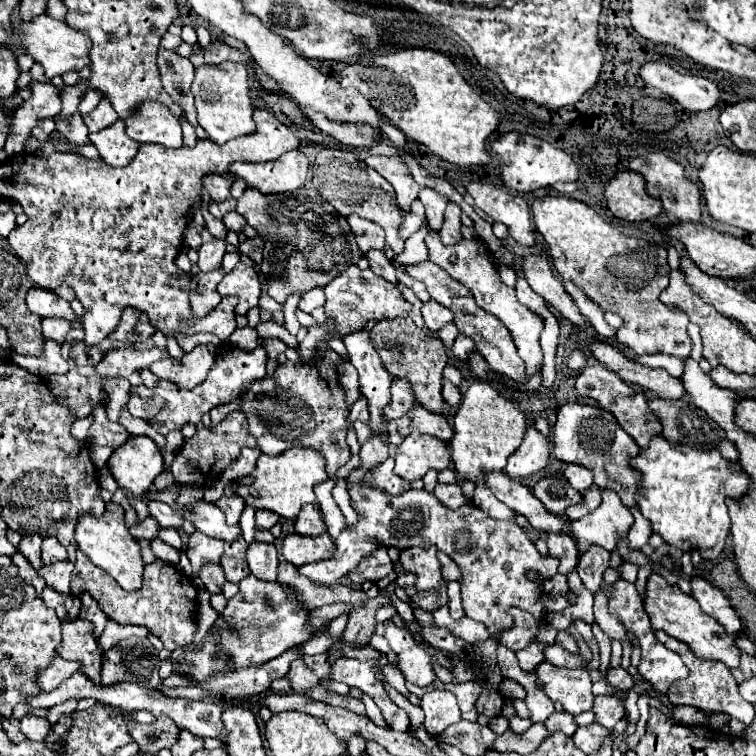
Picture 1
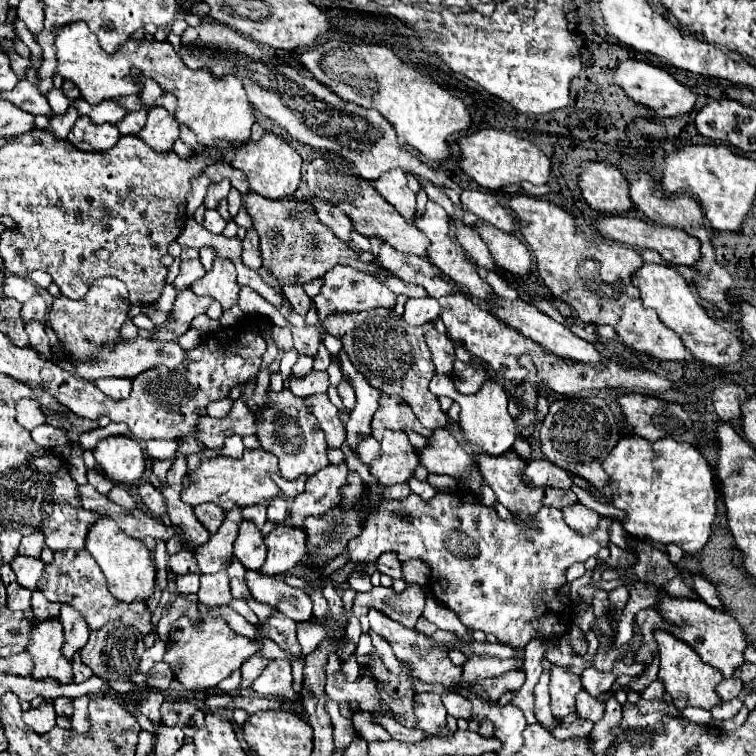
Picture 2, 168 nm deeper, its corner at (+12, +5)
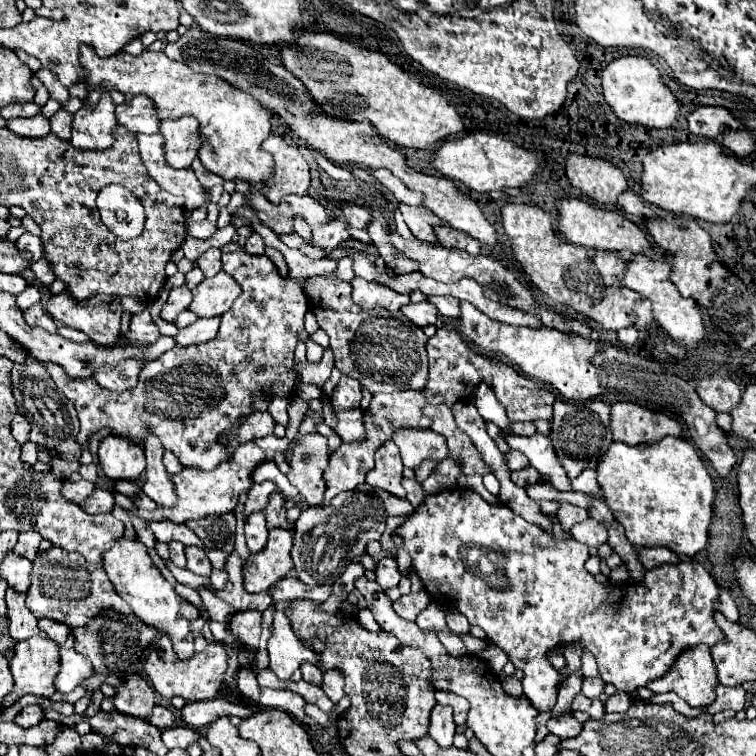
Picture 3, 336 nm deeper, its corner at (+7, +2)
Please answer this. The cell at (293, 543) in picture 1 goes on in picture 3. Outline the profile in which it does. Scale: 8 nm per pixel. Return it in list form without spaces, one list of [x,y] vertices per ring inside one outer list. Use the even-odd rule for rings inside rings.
[[[271,529],[265,549],[257,555],[249,555],[247,559],[243,569],[245,589],[249,593],[259,593],[281,581],[293,569],[291,549],[293,533],[285,529]]]

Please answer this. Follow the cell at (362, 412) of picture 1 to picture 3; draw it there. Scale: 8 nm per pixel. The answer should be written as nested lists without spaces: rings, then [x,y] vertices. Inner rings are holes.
[[[341,375],[333,395],[331,395],[335,411],[351,411],[353,407],[359,407],[361,403],[361,383],[355,379],[349,379],[347,375]]]

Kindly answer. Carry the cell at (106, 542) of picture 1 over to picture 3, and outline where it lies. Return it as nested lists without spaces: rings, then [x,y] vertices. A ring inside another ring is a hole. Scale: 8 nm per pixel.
[[[121,537],[117,543],[105,551],[103,555],[103,569],[109,575],[115,591],[129,603],[133,613],[147,625],[157,627],[161,633],[167,633],[173,641],[173,649],[179,659],[189,659],[193,655],[193,643],[187,641],[191,633],[191,621],[199,617],[199,609],[185,599],[181,599],[175,589],[163,579],[159,569],[155,567],[153,559],[147,553],[147,547],[139,539]]]

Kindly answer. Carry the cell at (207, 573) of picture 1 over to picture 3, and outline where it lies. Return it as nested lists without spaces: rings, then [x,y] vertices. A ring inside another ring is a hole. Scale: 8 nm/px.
[[[171,541],[169,549],[171,549],[171,561],[177,567],[185,567],[185,545],[177,543],[177,541]]]

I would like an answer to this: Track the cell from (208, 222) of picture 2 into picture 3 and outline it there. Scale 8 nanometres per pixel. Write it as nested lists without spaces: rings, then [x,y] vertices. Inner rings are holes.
[[[207,219],[205,221],[199,221],[199,223],[189,223],[187,225],[187,233],[191,235],[191,237],[197,237],[197,239],[207,239],[207,237],[211,237],[213,233],[217,231],[217,225],[215,223],[209,223]]]

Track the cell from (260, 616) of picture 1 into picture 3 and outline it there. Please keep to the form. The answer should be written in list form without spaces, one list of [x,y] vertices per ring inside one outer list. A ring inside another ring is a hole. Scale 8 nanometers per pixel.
[[[159,635],[153,645],[149,647],[147,661],[145,661],[145,673],[151,679],[151,685],[157,693],[161,693],[165,699],[171,699],[173,695],[181,695],[187,703],[193,701],[205,701],[215,699],[223,687],[223,677],[229,665],[229,651],[221,643],[209,643],[205,651],[193,653],[193,659],[181,661],[173,655],[173,645],[169,643],[167,635]]]

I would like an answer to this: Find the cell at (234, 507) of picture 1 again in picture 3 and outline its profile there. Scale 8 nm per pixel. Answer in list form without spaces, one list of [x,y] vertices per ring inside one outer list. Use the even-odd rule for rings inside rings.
[[[233,513],[209,515],[205,521],[189,521],[187,525],[205,541],[207,547],[223,549],[227,553],[233,551],[233,545],[235,545],[235,515]]]

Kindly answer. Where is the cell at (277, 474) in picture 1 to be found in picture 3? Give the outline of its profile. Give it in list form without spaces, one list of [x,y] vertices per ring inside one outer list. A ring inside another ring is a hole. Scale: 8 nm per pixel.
[[[253,441],[241,443],[235,449],[233,459],[221,463],[213,471],[201,471],[199,467],[185,467],[185,471],[173,475],[173,483],[175,483],[175,489],[177,489],[177,495],[179,495],[179,501],[173,509],[165,509],[165,507],[159,507],[155,511],[141,511],[139,509],[137,515],[143,517],[145,521],[169,519],[173,523],[183,523],[183,521],[189,521],[189,519],[201,519],[205,515],[223,515],[225,511],[235,511],[241,493],[249,491],[251,485],[253,485],[253,479],[251,479],[253,469],[257,465],[261,465],[263,461],[267,461],[267,457]]]

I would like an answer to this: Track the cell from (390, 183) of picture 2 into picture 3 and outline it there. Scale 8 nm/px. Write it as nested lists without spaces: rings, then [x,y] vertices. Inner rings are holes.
[[[399,203],[397,207],[403,213],[403,219],[405,219],[407,227],[411,229],[411,233],[417,239],[437,243],[437,237],[433,233],[433,225],[443,223],[441,219],[437,219],[437,215],[427,211],[427,207],[411,207],[411,205],[405,205],[405,203]]]

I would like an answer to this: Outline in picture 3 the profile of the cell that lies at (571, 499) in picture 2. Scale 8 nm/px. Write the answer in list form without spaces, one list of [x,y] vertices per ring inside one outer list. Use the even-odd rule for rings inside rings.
[[[561,501],[561,503],[559,503],[557,517],[561,519],[563,529],[565,529],[565,531],[569,531],[569,529],[571,529],[571,525],[575,525],[575,523],[579,523],[579,521],[583,521],[583,519],[587,517],[587,511],[585,511],[585,509],[581,509],[581,507],[575,507],[575,505],[571,505],[571,503]]]

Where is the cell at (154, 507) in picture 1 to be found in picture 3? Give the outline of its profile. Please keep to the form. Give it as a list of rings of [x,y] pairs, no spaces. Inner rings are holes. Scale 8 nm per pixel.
[[[97,489],[83,505],[81,505],[87,513],[97,515],[97,513],[111,513],[111,509],[115,507],[115,497],[111,491],[107,489]]]

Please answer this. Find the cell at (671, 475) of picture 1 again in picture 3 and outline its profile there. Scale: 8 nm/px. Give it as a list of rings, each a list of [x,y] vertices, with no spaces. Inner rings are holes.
[[[665,437],[657,443],[627,445],[613,443],[605,455],[599,459],[597,481],[605,493],[605,503],[613,511],[615,519],[625,527],[627,539],[635,547],[669,547],[677,555],[697,555],[705,549],[709,539],[709,525],[713,517],[713,479],[705,469],[697,449],[679,437]]]

